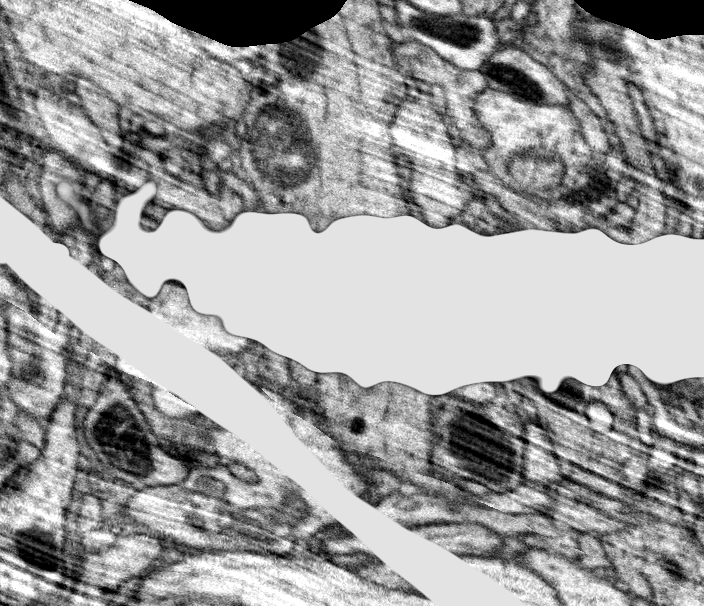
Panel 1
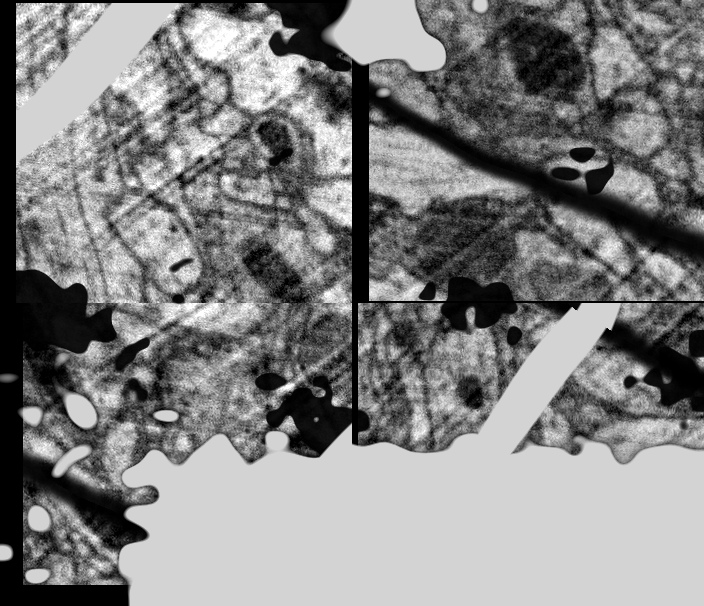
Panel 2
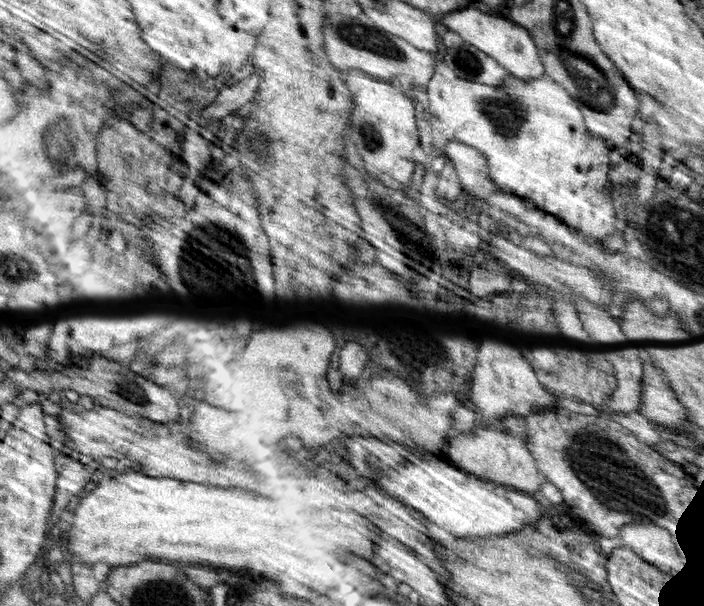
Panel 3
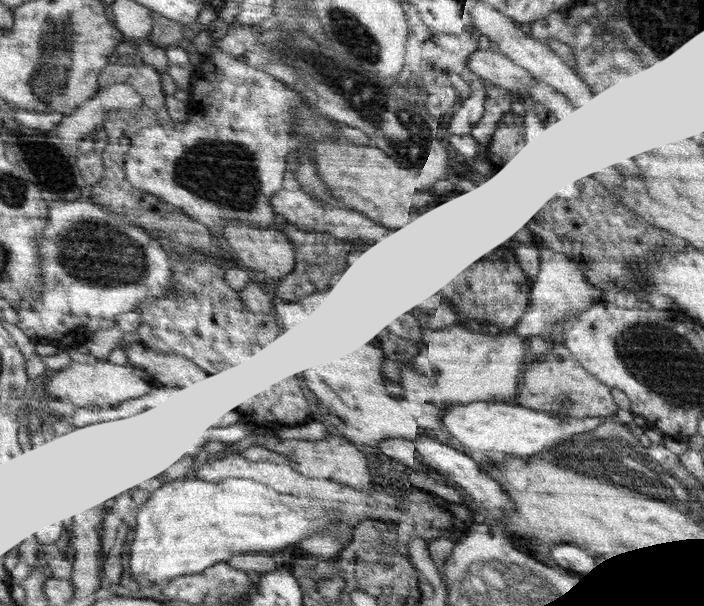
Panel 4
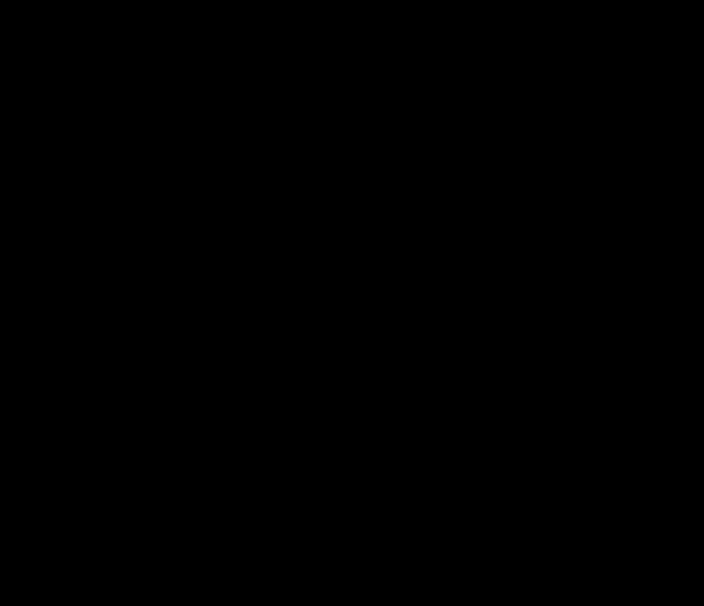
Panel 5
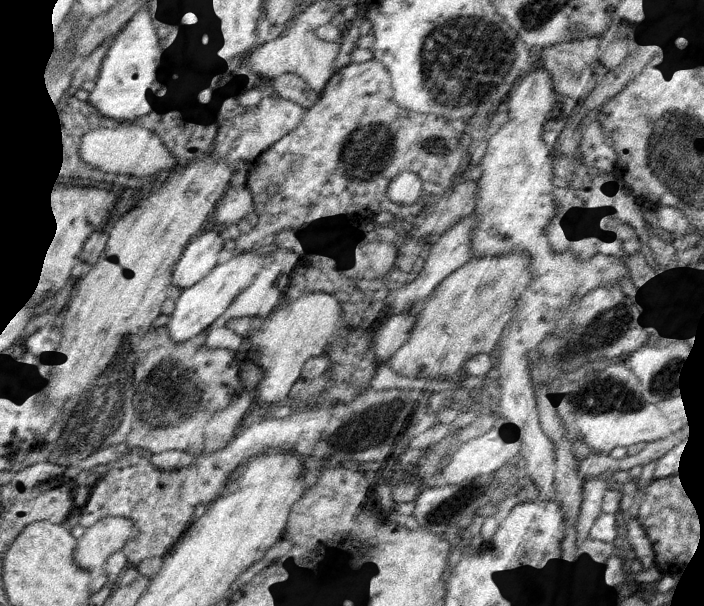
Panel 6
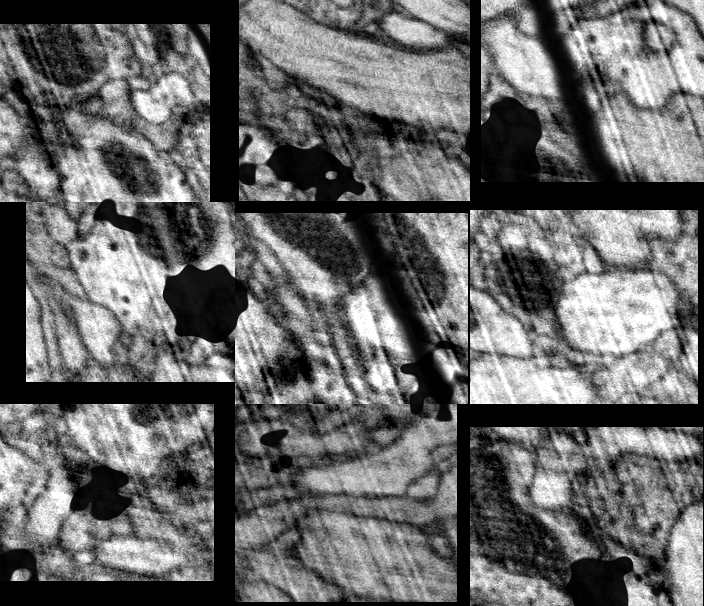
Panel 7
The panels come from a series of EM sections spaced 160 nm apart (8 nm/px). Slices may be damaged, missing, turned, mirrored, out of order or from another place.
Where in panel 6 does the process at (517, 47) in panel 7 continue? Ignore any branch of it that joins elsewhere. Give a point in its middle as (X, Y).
(482, 455)

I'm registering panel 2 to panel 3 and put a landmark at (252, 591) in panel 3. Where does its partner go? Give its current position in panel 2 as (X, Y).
(378, 215)

